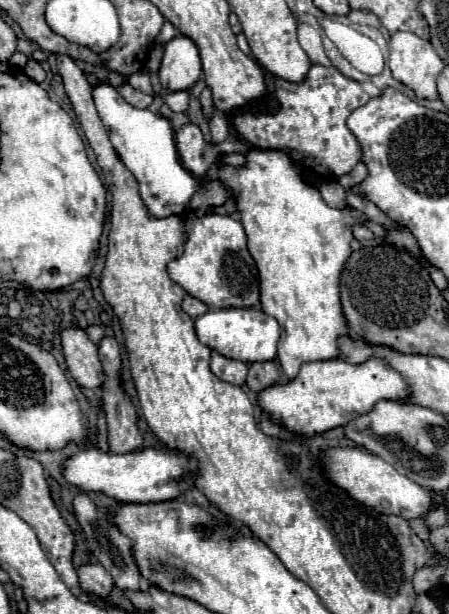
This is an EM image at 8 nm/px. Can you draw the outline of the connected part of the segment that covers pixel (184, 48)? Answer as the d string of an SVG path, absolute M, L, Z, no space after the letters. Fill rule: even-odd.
M177 36L165 44L165 56L159 68L161 86L169 92L189 90L201 76L199 50L187 36Z

